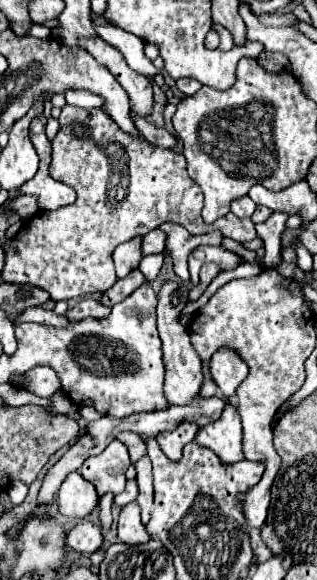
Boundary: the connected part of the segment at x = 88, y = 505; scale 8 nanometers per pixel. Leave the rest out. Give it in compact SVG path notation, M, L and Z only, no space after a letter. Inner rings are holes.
M70 472L70 476L64 478L58 494L56 504L60 514L68 518L84 518L90 514L98 504L96 488L84 480L78 472Z

